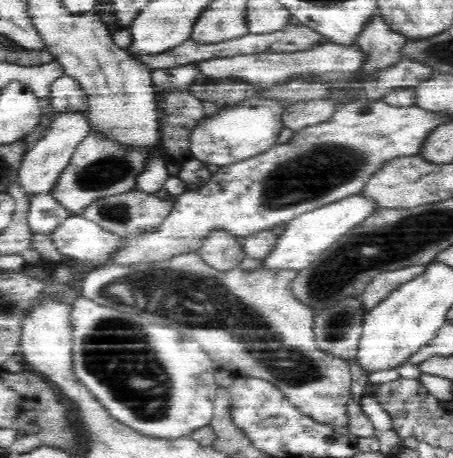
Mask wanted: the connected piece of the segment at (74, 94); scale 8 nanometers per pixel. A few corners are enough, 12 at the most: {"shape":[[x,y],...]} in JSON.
{"shape":[[66,74],[51,85],[46,108],[90,113],[86,92]]}

